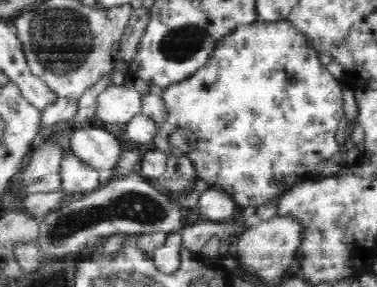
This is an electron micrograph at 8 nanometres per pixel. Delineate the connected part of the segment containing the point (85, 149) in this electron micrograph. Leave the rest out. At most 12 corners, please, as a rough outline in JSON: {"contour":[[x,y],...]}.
{"contour":[[105,128],[73,129],[70,152],[109,173],[121,143]]}

